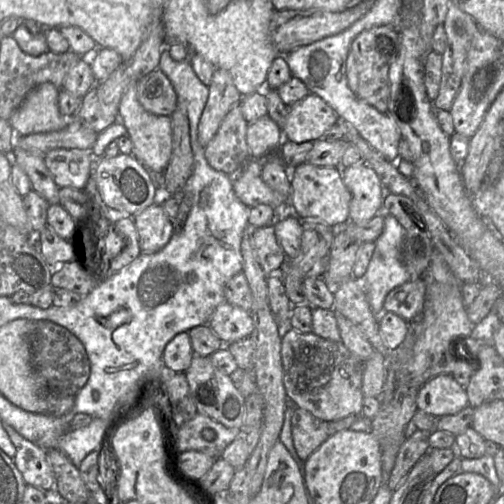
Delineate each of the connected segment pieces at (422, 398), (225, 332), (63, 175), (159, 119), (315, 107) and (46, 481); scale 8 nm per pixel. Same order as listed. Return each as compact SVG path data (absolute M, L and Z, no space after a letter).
M439 374L429 379L418 390L417 407L438 418L456 414L468 406L468 397L450 374Z
M226 301L217 306L207 325L224 344L248 338L254 330L250 312Z
M53 149L43 155L55 183L60 187L87 189L92 185L95 158L91 151Z
M137 82L130 83L119 103L118 120L127 129L127 136L132 142L132 154L152 173L163 173L172 153L172 128L169 116L157 116L147 112L137 99Z
M308 93L302 100L288 106L283 137L295 143L322 139L338 119L336 112L321 97Z
M3 423L3 427L16 448L13 460L26 485L52 492L54 475L47 460L46 450L25 439L12 426Z

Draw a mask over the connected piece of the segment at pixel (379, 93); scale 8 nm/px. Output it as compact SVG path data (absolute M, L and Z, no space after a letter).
M377 26L358 34L351 43L350 51L357 63L358 87L357 96L377 109L387 113L390 85L388 71L399 51L399 35L393 26Z

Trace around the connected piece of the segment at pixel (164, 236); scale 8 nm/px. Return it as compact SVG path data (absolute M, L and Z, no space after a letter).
M156 202L133 216L142 253L161 250L174 234L174 223Z

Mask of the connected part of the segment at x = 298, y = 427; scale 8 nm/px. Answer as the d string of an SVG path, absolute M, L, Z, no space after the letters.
M297 408L291 417L293 443L297 455L306 461L329 437L349 429L359 416L350 415L339 420L321 420L309 411Z

